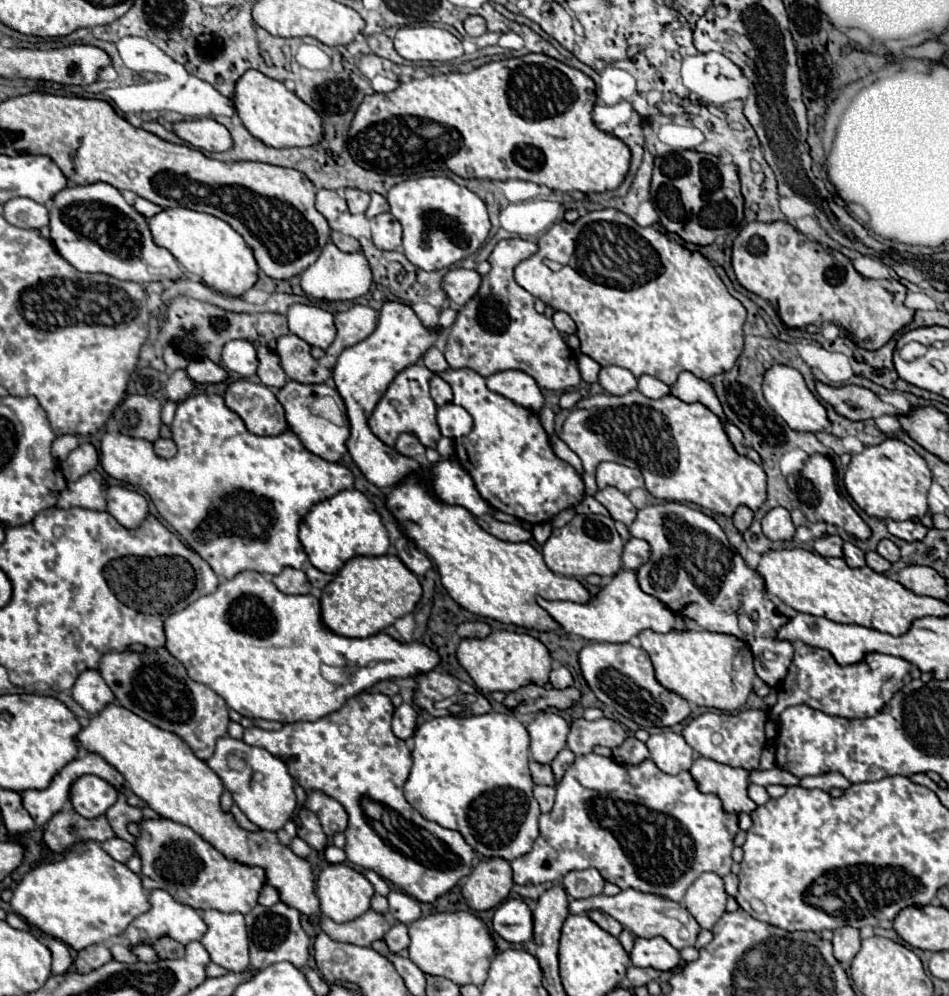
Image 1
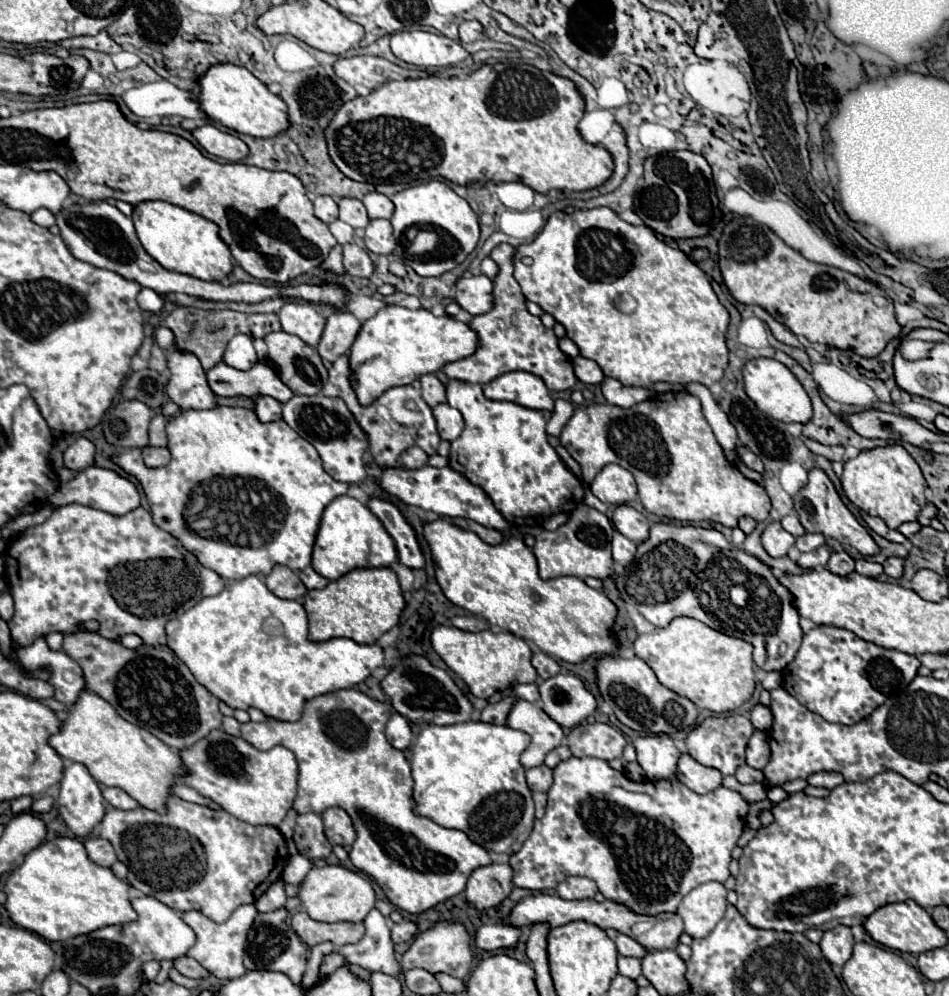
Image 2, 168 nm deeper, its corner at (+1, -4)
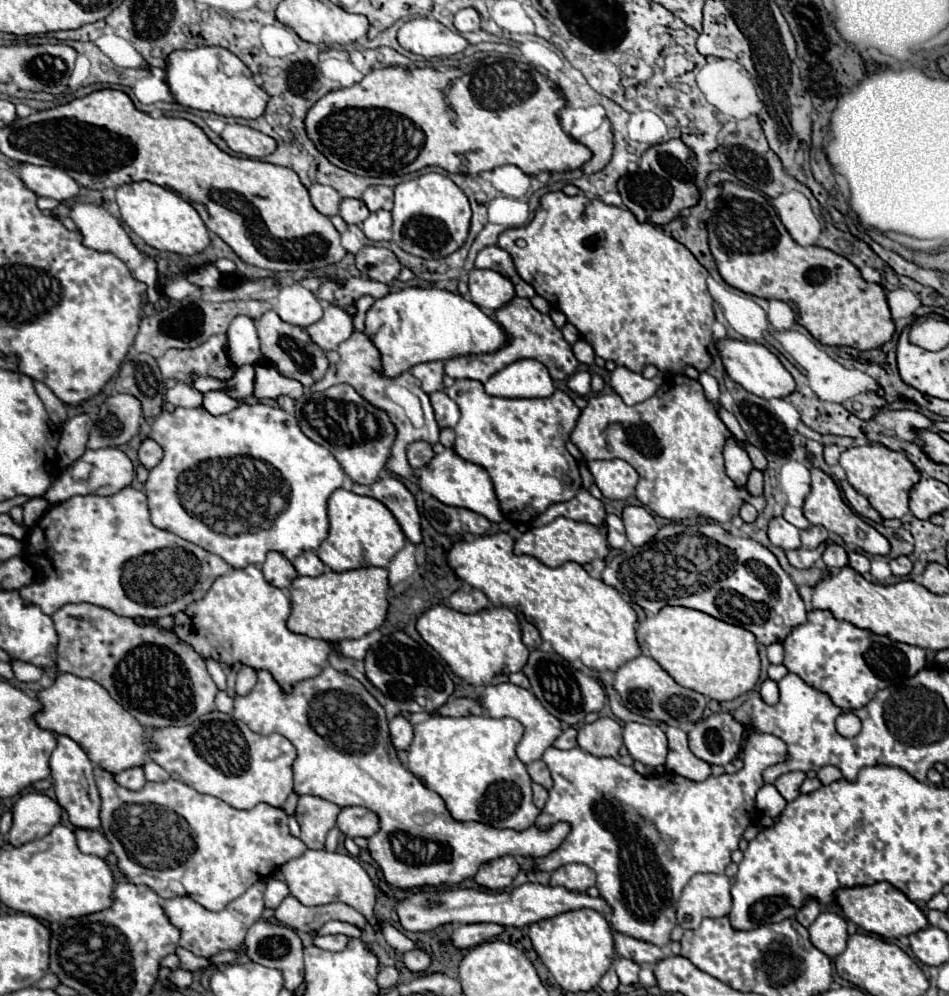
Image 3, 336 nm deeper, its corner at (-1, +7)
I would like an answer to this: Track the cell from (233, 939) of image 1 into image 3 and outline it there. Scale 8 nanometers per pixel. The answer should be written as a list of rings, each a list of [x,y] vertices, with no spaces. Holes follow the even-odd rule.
[[[258,880],[258,884],[252,884],[248,892],[244,892],[240,898],[230,902],[222,912],[210,912],[202,908],[198,902],[194,902],[190,896],[176,896],[170,900],[162,900],[162,910],[166,912],[170,924],[174,924],[180,930],[180,946],[194,952],[196,956],[210,958],[224,950],[236,950],[238,944],[244,942],[244,936],[248,928],[260,918],[264,910],[262,892],[264,892],[266,880]]]

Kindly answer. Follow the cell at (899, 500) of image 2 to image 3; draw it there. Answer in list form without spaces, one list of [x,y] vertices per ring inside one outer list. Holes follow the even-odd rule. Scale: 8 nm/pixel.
[[[880,444],[856,446],[840,454],[840,466],[844,468],[846,480],[852,484],[852,488],[858,494],[866,496],[866,500],[870,500],[870,506],[882,518],[904,518],[910,512],[908,492],[920,480],[920,474],[904,452],[894,452]]]

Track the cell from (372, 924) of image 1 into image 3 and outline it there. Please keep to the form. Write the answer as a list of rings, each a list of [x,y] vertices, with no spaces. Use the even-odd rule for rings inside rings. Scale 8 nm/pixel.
[[[294,896],[284,898],[284,902],[274,912],[276,920],[290,926],[296,932],[316,932],[328,920],[350,922],[358,928],[364,928],[366,918],[348,904],[326,904],[326,906],[304,906]]]

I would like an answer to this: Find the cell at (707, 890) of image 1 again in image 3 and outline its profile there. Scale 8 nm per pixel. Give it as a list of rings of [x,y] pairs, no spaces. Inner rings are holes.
[[[696,874],[682,890],[678,904],[678,924],[698,928],[704,918],[728,916],[732,908],[730,880],[724,874]]]

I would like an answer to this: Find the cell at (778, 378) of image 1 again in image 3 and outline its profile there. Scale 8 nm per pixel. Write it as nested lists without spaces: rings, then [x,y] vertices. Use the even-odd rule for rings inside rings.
[[[722,338],[716,340],[716,350],[722,358],[724,370],[726,374],[738,382],[742,388],[746,388],[748,392],[760,396],[760,398],[782,398],[786,394],[790,394],[794,390],[794,378],[790,376],[790,372],[780,364],[780,360],[764,346],[756,344],[756,342],[746,342],[746,340],[732,340],[732,338]]]

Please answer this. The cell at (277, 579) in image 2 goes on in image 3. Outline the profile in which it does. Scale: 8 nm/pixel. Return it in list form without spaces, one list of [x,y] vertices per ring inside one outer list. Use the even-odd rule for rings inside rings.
[[[268,552],[266,554],[266,562],[262,566],[262,572],[264,572],[266,582],[270,582],[282,590],[290,588],[292,580],[298,576],[296,568],[280,552]]]

